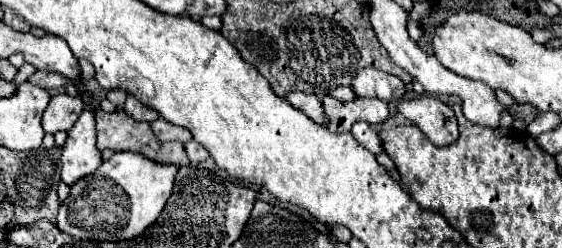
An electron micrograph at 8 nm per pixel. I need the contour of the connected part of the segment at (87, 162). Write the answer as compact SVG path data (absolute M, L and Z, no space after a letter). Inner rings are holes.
M82 111L68 135L68 141L62 147L62 181L74 185L78 179L94 173L102 163L102 153L96 147L94 111Z

